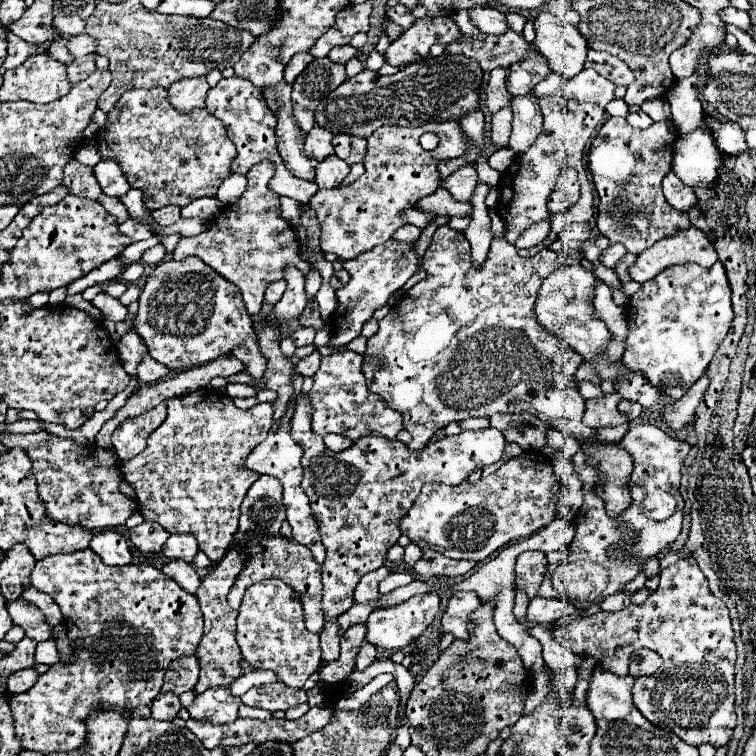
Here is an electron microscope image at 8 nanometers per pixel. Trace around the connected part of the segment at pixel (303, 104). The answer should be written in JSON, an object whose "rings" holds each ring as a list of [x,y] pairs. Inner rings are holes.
{"rings":[[[327,57],[315,59],[293,83],[293,113],[303,135],[307,135],[315,125],[317,105],[343,81],[345,65],[331,63]]]}

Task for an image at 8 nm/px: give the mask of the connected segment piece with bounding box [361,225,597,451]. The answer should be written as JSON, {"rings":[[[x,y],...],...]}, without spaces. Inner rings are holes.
{"rings":[[[449,225],[437,227],[423,257],[427,279],[411,287],[379,321],[379,331],[367,341],[361,367],[369,391],[381,395],[389,407],[403,415],[405,429],[413,435],[413,441],[407,445],[411,451],[423,449],[439,429],[453,421],[525,411],[563,435],[573,437],[579,445],[597,441],[597,431],[583,425],[585,399],[575,383],[575,373],[583,357],[575,351],[563,351],[563,341],[559,337],[553,339],[553,333],[537,323],[533,311],[539,287],[555,267],[557,253],[551,249],[541,249],[533,257],[521,257],[517,255],[517,249],[501,237],[493,239],[485,263],[475,267],[465,235]],[[379,359],[385,361],[383,367],[377,367]]]}

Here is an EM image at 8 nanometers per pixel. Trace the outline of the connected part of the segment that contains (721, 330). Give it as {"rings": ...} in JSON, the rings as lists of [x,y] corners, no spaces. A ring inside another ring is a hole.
{"rings":[[[695,263],[667,267],[655,279],[645,281],[631,297],[623,365],[631,371],[641,371],[653,387],[661,387],[671,399],[681,399],[705,373],[719,343],[725,339],[731,321],[731,287],[721,263],[715,263],[713,267],[699,267]]]}

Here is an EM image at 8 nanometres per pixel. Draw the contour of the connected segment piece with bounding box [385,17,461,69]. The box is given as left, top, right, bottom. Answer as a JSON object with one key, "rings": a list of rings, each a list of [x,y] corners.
{"rings":[[[449,17],[417,19],[415,25],[401,35],[401,39],[389,45],[385,59],[389,65],[403,69],[413,61],[423,61],[433,43],[447,45],[455,39],[461,39],[461,31]]]}

